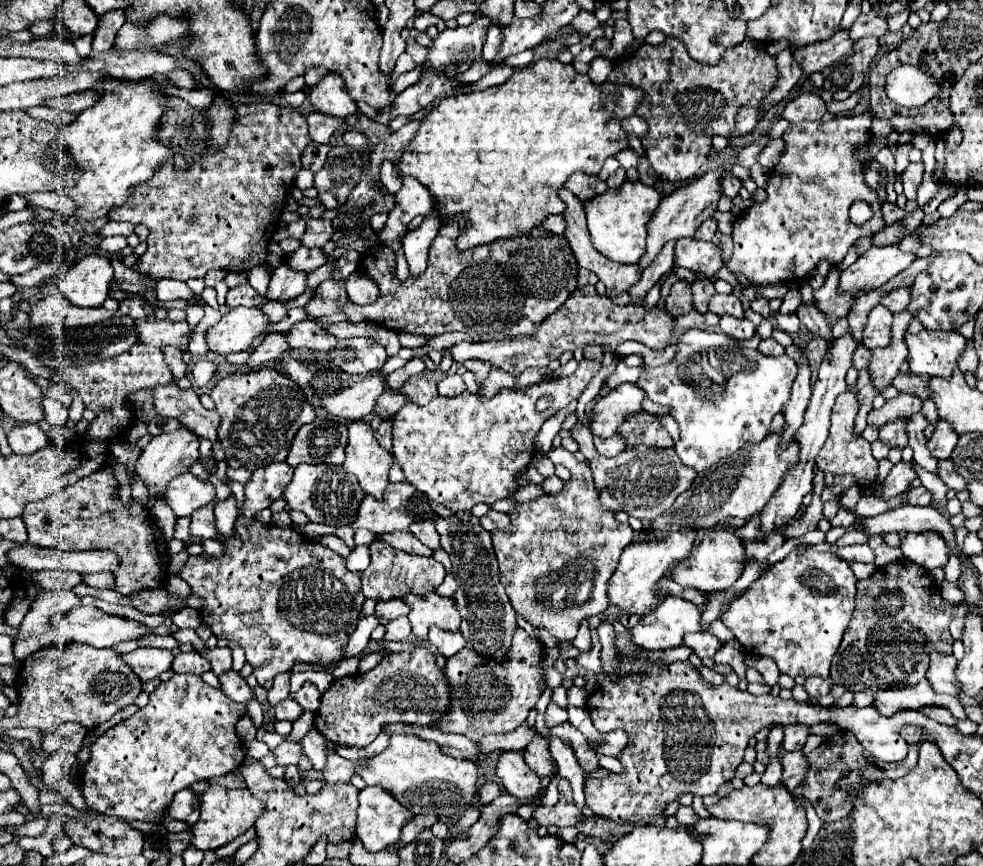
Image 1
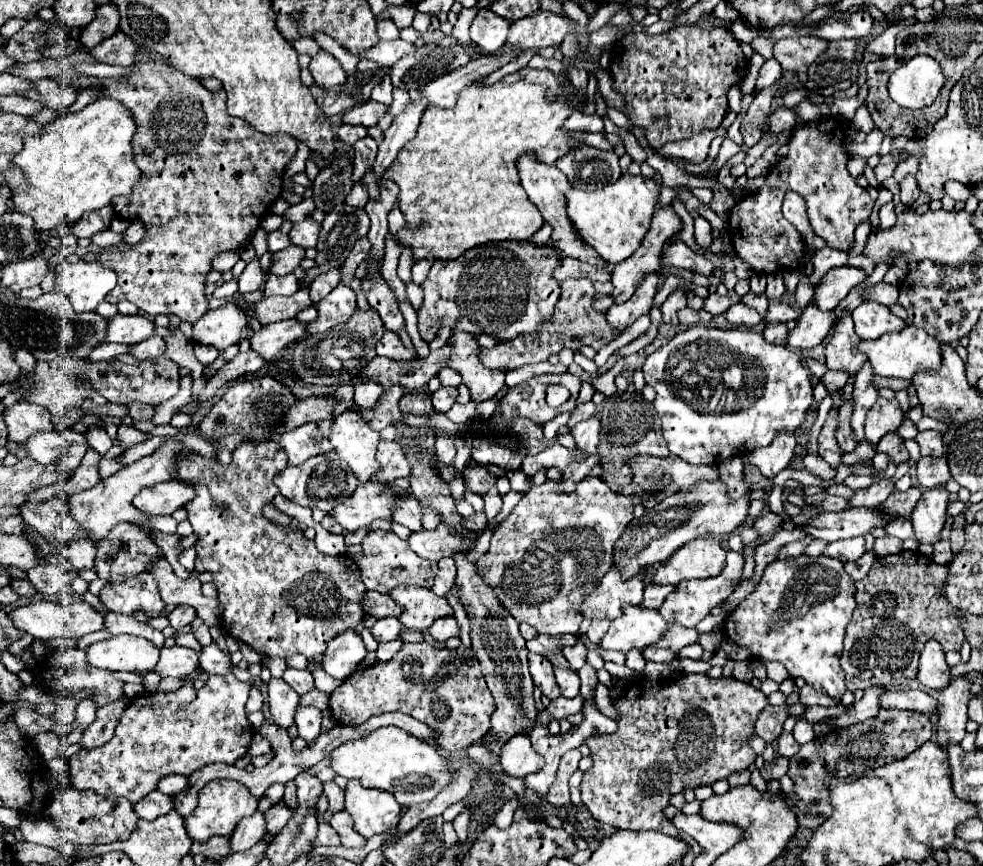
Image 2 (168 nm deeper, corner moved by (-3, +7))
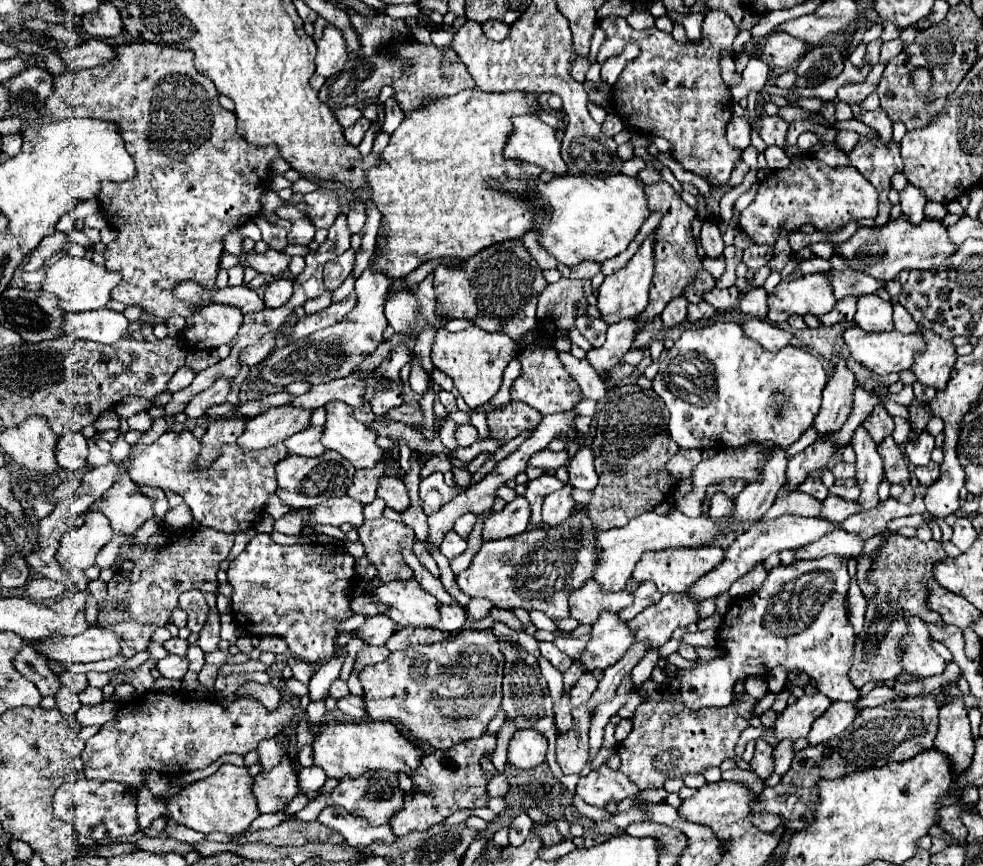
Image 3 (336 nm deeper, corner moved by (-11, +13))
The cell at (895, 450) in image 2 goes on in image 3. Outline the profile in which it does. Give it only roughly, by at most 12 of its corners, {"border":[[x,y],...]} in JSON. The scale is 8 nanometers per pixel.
{"border":[[892,440],[878,444],[884,460],[884,480],[906,486],[910,482],[908,460]]}

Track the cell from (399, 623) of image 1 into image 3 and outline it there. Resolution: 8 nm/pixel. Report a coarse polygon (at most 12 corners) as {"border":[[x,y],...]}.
{"border":[[388,616],[366,618],[352,634],[366,644],[382,646],[396,630]]}

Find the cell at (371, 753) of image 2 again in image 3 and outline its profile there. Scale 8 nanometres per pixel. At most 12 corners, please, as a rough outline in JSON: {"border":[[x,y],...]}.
{"border":[[392,722],[320,724],[314,766],[328,778],[408,776],[422,750]]}

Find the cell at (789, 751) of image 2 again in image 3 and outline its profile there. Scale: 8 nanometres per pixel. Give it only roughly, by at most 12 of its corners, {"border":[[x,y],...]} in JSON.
{"border":[[790,740],[776,744],[772,752],[774,774],[784,776],[792,764]]}

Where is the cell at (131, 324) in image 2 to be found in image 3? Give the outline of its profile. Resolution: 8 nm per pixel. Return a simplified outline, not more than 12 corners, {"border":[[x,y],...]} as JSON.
{"border":[[108,308],[68,312],[66,334],[100,344],[124,338],[128,320]]}

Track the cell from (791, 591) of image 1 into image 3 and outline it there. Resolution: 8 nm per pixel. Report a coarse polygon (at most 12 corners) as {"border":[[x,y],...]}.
{"border":[[840,556],[734,600],[718,658],[678,670],[684,706],[732,704],[774,666],[856,702]]}

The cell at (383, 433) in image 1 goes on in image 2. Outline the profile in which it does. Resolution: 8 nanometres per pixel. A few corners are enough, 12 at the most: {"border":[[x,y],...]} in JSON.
{"border":[[380,438],[376,458],[382,470],[372,480],[410,478],[398,440]]}

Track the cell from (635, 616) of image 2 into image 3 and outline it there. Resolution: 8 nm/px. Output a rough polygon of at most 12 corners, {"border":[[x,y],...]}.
{"border":[[600,612],[576,660],[584,672],[608,668],[632,646],[618,614]]}

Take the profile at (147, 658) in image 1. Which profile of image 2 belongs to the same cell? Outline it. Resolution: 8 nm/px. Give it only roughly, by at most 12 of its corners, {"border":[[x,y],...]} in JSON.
{"border":[[128,634],[94,642],[88,664],[146,674],[160,648]]}

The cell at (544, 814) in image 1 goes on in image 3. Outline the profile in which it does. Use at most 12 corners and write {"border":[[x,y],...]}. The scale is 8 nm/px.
{"border":[[572,708],[572,728],[556,740],[564,774],[588,762],[588,708]]}

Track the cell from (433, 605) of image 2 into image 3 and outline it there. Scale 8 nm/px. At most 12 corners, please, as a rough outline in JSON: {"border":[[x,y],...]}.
{"border":[[410,580],[370,588],[394,624],[434,626],[438,600]]}

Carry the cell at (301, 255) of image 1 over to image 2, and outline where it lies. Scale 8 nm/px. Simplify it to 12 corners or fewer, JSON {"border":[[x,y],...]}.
{"border":[[298,246],[274,252],[270,272],[290,274],[306,258]]}

